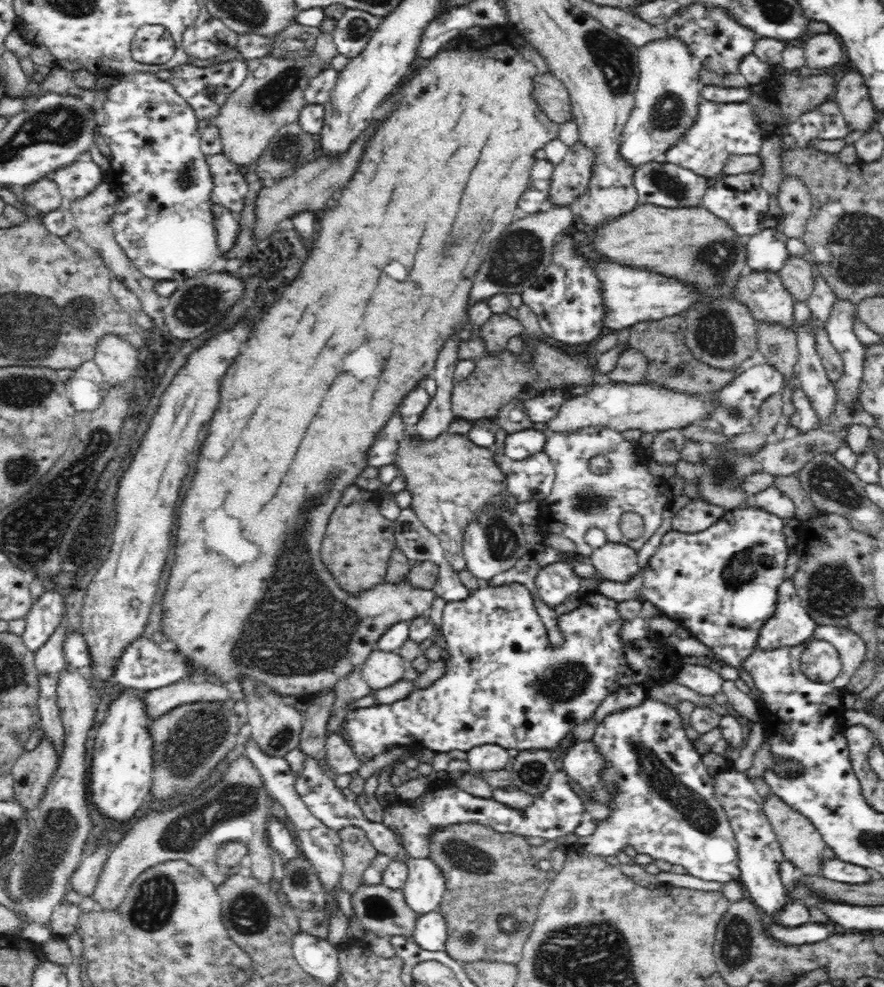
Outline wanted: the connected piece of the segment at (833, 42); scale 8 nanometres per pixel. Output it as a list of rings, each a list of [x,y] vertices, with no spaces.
[[[830,33],[811,34],[804,42],[805,65],[808,68],[832,68],[844,58],[843,43]]]

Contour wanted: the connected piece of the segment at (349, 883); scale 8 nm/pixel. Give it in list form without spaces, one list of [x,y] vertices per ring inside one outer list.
[[[350,825],[338,831],[343,850],[343,870],[340,874],[340,886],[350,895],[362,883],[364,871],[376,858],[378,852],[372,841],[366,836],[365,829]]]

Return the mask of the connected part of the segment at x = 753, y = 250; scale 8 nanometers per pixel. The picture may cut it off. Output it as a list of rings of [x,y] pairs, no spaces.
[[[766,228],[747,240],[746,270],[778,272],[789,256],[787,237],[777,229]]]

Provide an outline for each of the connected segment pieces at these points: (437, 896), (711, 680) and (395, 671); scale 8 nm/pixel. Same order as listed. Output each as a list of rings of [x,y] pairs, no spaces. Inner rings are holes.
[[[408,853],[404,863],[408,874],[401,889],[406,904],[420,915],[439,910],[447,887],[438,865],[428,857],[419,859]]]
[[[684,664],[680,672],[672,676],[671,682],[686,686],[700,695],[716,697],[721,693],[724,681],[720,674],[706,666]]]
[[[374,650],[361,668],[362,679],[374,692],[403,680],[406,662],[394,652]]]

